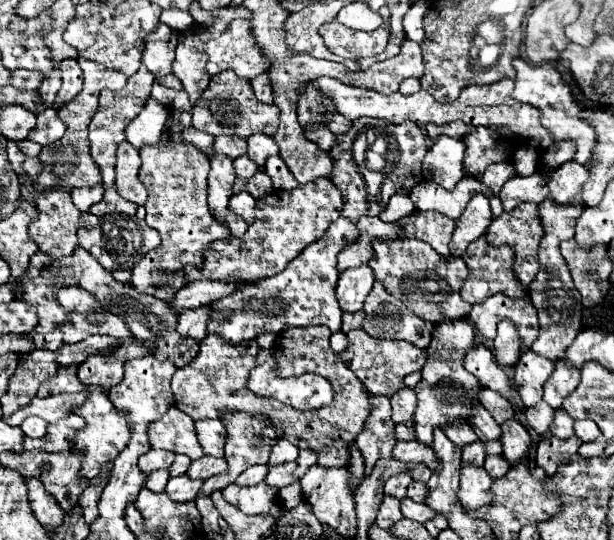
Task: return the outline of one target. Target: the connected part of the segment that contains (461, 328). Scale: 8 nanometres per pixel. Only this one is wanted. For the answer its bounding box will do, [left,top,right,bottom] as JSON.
[414,320,482,446]

